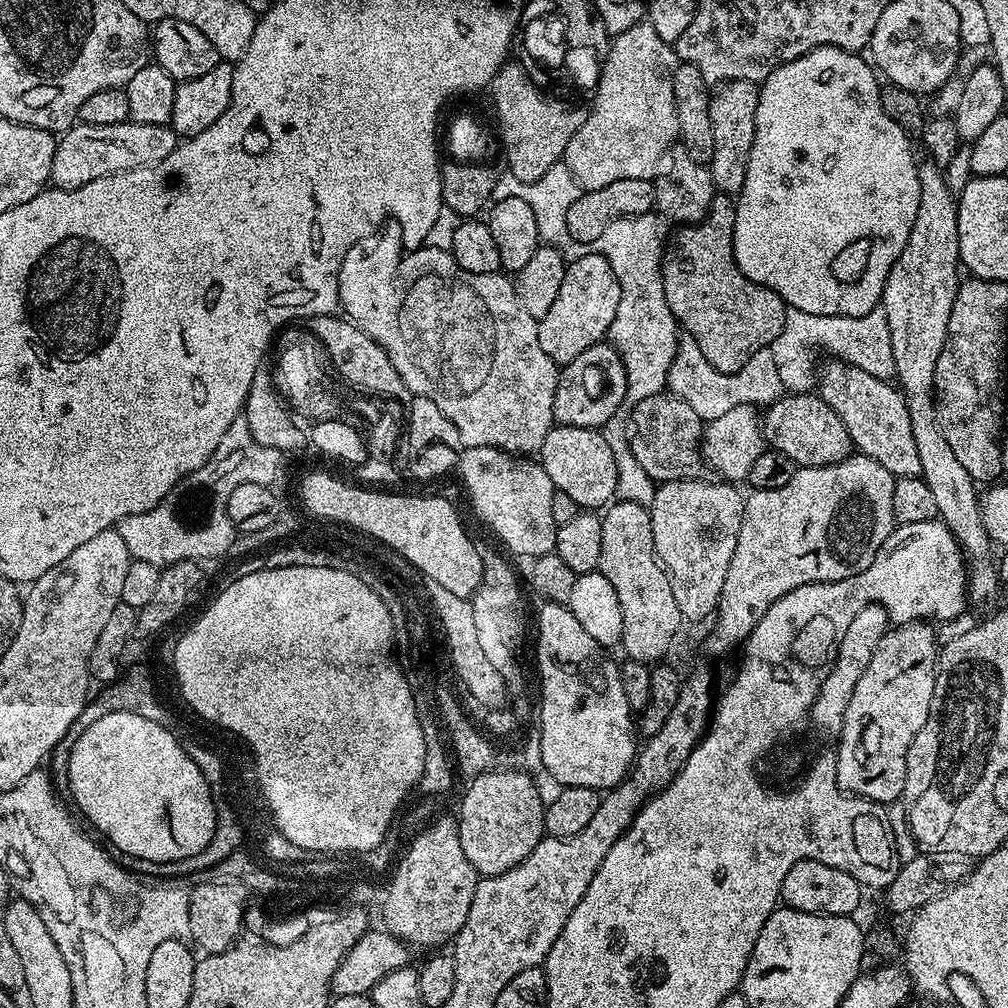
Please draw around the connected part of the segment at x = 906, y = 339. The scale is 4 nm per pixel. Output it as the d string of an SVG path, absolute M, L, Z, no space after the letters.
M935 162L921 163L920 170L920 197L918 198L918 214L914 214L914 226L910 230L910 238L906 238L906 246L902 250L902 254L898 254L898 258L894 262L894 266L890 270L890 274L886 278L886 286L884 287L884 295L882 297L882 307L886 314L886 320L889 322L890 330L890 345L893 347L894 360L894 380L898 385L900 392L903 393L906 409L910 414L910 425L914 434L914 443L918 448L918 455L921 462L920 476L926 482L926 486L930 486L930 494L934 494L934 506L936 507L936 514L939 519L943 520L944 525L949 528L956 536L961 548L964 549L965 557L970 561L970 575L968 578L968 595L973 601L988 600L995 594L996 588L1001 587L999 576L996 574L997 561L994 559L994 552L992 556L992 548L994 549L994 542L988 537L986 526L982 522L982 514L980 513L980 492L978 491L977 481L970 478L970 474L966 474L966 469L962 467L962 462L958 462L954 450L950 450L950 442L946 442L946 434L942 434L942 426L940 419L936 413L936 397L934 395L934 385L936 382L936 367L938 366L938 354L942 354L942 346L946 342L946 334L948 333L948 323L950 322L950 310L954 310L954 298L957 290L960 289L962 283L962 265L960 263L960 247L958 246L958 210L956 205L958 198L947 189L946 178L942 171L941 165Z

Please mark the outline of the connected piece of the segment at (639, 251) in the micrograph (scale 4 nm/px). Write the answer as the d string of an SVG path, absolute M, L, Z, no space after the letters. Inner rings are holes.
M655 211L624 217L607 226L602 236L592 244L594 252L601 252L608 259L614 278L618 278L618 314L614 314L614 322L610 322L606 340L624 359L628 375L627 399L632 402L665 391L668 371L682 337L676 315L666 302L660 269L660 263L664 260L666 231L659 219L661 217Z

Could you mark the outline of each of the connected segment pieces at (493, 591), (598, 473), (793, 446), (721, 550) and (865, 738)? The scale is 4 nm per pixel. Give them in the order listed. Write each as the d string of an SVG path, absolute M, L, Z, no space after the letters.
M482 540L477 541L476 549L483 564L482 582L471 597L474 606L474 622L477 623L478 642L481 643L482 650L485 651L486 658L489 659L494 670L502 675L505 687L509 691L518 690L524 680L518 654L526 632L526 612L518 578L507 560Z
M556 424L546 434L546 442L542 442L538 462L546 474L550 474L553 489L574 498L582 510L603 509L616 496L618 466L614 462L614 450L610 450L610 442L603 431Z
M811 391L785 394L767 405L762 416L762 427L767 447L786 454L786 458L802 468L830 466L834 462L842 462L854 452L851 436L838 414L819 394Z
M708 479L665 480L657 487L650 505L654 550L670 578L670 590L674 594L674 602L678 602L680 615L705 621L715 613L716 603L720 600L722 582L726 582L726 570L730 570L730 558L734 558L734 546L738 546L738 530L742 526L746 499L745 493L740 493L735 483Z
M917 622L889 627L882 642L878 642L878 647L874 649L870 666L866 666L858 686L854 686L854 695L850 697L850 706L846 706L844 721L838 733L840 745L834 748L836 781L841 792L849 796L861 796L885 806L903 797L910 742L914 742L918 730L922 730L922 725L926 723L930 714L930 698L934 698L938 643L936 632L930 625L928 622Z

